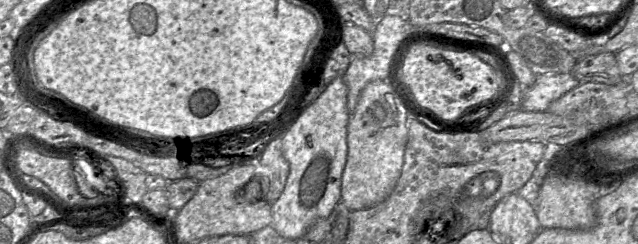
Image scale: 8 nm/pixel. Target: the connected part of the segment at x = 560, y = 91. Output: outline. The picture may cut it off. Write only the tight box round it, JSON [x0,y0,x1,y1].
[521,73,578,112]

